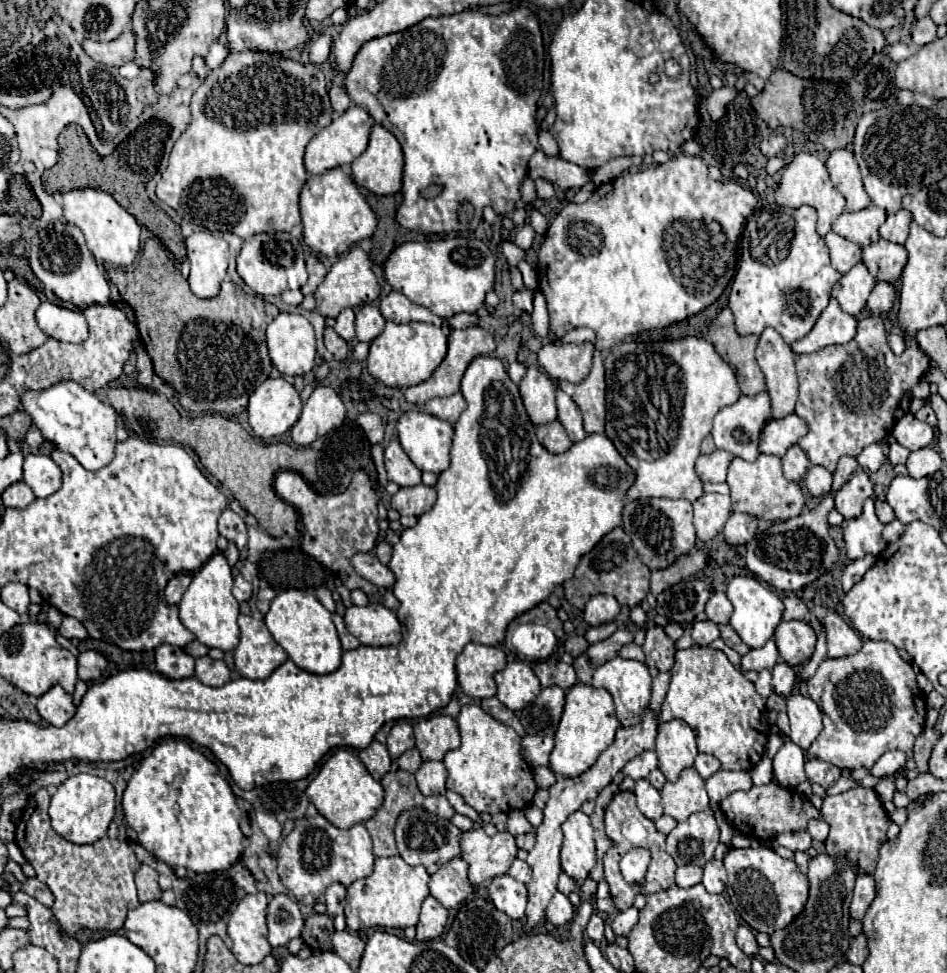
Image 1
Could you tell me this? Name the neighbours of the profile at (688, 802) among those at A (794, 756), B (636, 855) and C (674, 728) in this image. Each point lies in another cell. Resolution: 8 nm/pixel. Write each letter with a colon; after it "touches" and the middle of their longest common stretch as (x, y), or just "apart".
A: apart
B: apart
C: touches (679, 774)

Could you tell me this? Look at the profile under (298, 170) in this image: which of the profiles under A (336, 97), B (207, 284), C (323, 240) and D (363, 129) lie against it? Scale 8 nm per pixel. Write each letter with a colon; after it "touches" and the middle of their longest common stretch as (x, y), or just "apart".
A: touches (330, 103)
B: touches (214, 232)
C: touches (298, 201)
D: touches (309, 141)

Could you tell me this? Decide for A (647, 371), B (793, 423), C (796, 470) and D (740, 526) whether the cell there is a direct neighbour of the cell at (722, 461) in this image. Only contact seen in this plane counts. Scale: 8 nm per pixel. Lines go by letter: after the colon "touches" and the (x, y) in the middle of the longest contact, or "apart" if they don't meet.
A: touches (695, 469)
B: apart
C: apart
D: apart

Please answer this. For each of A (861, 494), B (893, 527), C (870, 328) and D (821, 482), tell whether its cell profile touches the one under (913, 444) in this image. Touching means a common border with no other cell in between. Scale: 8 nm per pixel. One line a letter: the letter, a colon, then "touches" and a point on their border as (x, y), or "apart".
A: apart
B: apart
C: touches (894, 424)
D: apart

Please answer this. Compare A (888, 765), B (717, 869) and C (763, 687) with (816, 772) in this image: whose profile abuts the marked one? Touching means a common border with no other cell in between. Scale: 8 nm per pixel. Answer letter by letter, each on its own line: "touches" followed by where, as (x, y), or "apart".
A: apart
B: apart
C: apart

